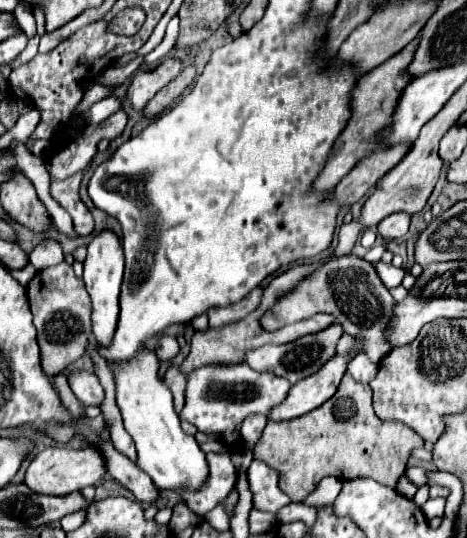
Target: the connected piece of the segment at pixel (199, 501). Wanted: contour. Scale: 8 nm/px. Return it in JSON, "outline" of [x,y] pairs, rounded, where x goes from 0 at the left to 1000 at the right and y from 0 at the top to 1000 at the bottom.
{"outline":[[[448,840],[443,866],[443,896],[426,911],[409,911],[409,918],[383,918],[396,937],[426,959],[473,937],[507,892],[507,870],[495,859],[495,840]]]}

